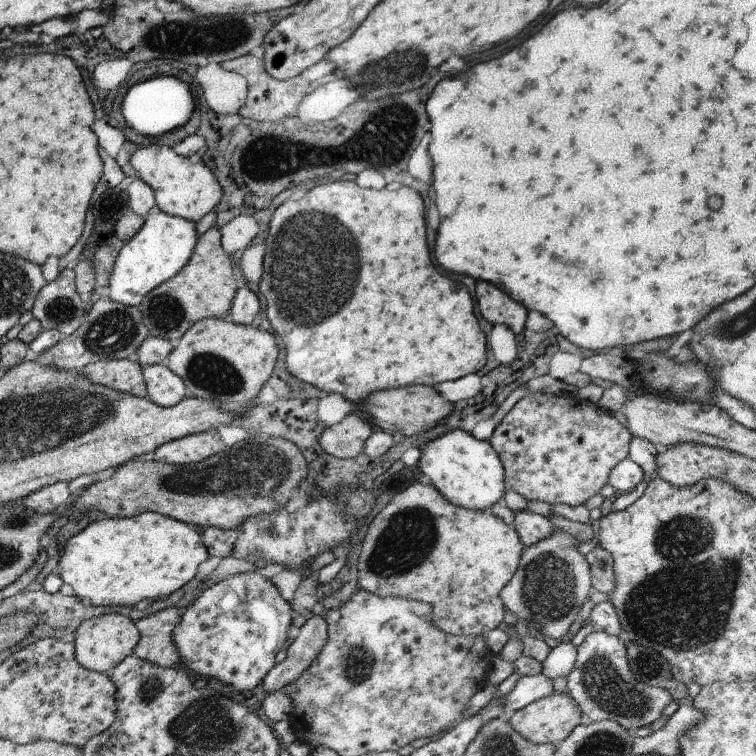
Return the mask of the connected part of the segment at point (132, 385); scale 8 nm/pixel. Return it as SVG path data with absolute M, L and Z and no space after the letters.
M101 360L95 364L87 364L83 372L95 384L119 390L123 394L147 398L147 388L143 380L143 368L139 362L131 360Z

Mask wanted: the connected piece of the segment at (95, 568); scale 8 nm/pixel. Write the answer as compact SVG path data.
M143 512L133 518L105 518L91 522L85 530L67 540L63 556L59 560L63 584L73 588L75 598L89 600L97 606L131 606L139 602L155 602L173 594L191 582L197 566L209 558L205 544L201 542L199 528L185 524L181 520L163 516L159 512Z

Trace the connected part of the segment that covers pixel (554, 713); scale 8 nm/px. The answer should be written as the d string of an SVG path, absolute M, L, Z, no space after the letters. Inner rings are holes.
M553 692L551 696L541 698L541 700L533 702L533 704L527 704L525 708L521 708L521 710L509 714L509 716L507 716L507 722L509 722L525 740L529 740L529 742L533 742L533 744L553 744L553 746L557 746L559 742L563 742L563 740L571 734L573 728L577 728L577 726L581 724L581 722L579 722L581 716L583 716L583 712L581 712L581 708L577 706L577 702L575 702L573 696L569 696L569 694L555 694L555 692Z

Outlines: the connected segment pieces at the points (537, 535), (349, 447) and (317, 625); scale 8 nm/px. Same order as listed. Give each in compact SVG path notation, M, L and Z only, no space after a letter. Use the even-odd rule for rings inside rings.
M521 510L521 512L513 512L515 518L513 518L513 528L523 544L523 548L529 548L531 544L551 536L553 532L553 526L549 522L549 518L545 516L539 516L539 514L533 514L529 510Z
M349 412L335 426L325 426L319 436L319 446L327 456L333 458L353 458L363 452L363 444L371 436L371 426L359 414Z
M313 616L305 622L303 628L299 628L293 636L293 642L287 648L287 658L269 670L269 674L263 678L263 694L265 698L283 692L287 686L297 682L307 668L317 660L319 652L323 652L323 646L327 644L327 620L321 616Z

